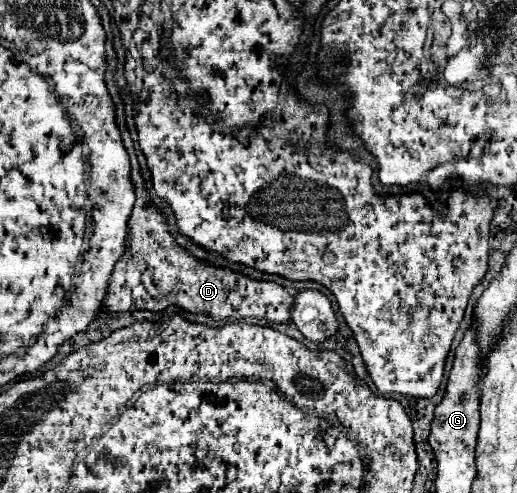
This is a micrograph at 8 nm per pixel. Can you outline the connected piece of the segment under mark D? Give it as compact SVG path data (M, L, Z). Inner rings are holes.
M118 126L120 134L122 134L122 142L124 148L130 156L130 164L132 164L132 184L134 184L134 192L136 192L136 204L132 208L130 214L130 222L128 222L128 236L126 236L126 252L124 256L116 262L114 272L110 276L110 284L108 284L108 298L104 298L104 312L108 314L120 314L120 312L136 312L136 310L150 310L150 312L162 312L164 308L168 308L170 304L180 306L182 310L190 312L190 314L206 314L214 320L226 320L226 318L266 318L268 322L276 322L276 324L288 324L290 318L290 308L292 308L292 300L294 296L286 292L286 288L282 288L280 284L274 282L258 282L258 280L250 280L242 274L236 274L232 270L226 268L208 268L206 264L202 264L200 260L196 260L194 256L190 256L184 248L180 248L174 238L168 232L168 224L166 218L160 214L160 210L156 206L152 206L150 196L146 192L142 174L140 174L140 166L136 160L136 152L132 146L132 138L128 134L126 126ZM152 264L170 264L170 272L176 274L176 288L174 292L166 294L166 280L158 280L156 278L156 286L160 288L160 292L164 296L152 298L148 294L148 290L144 288L140 276L144 274L144 270L148 270Z

